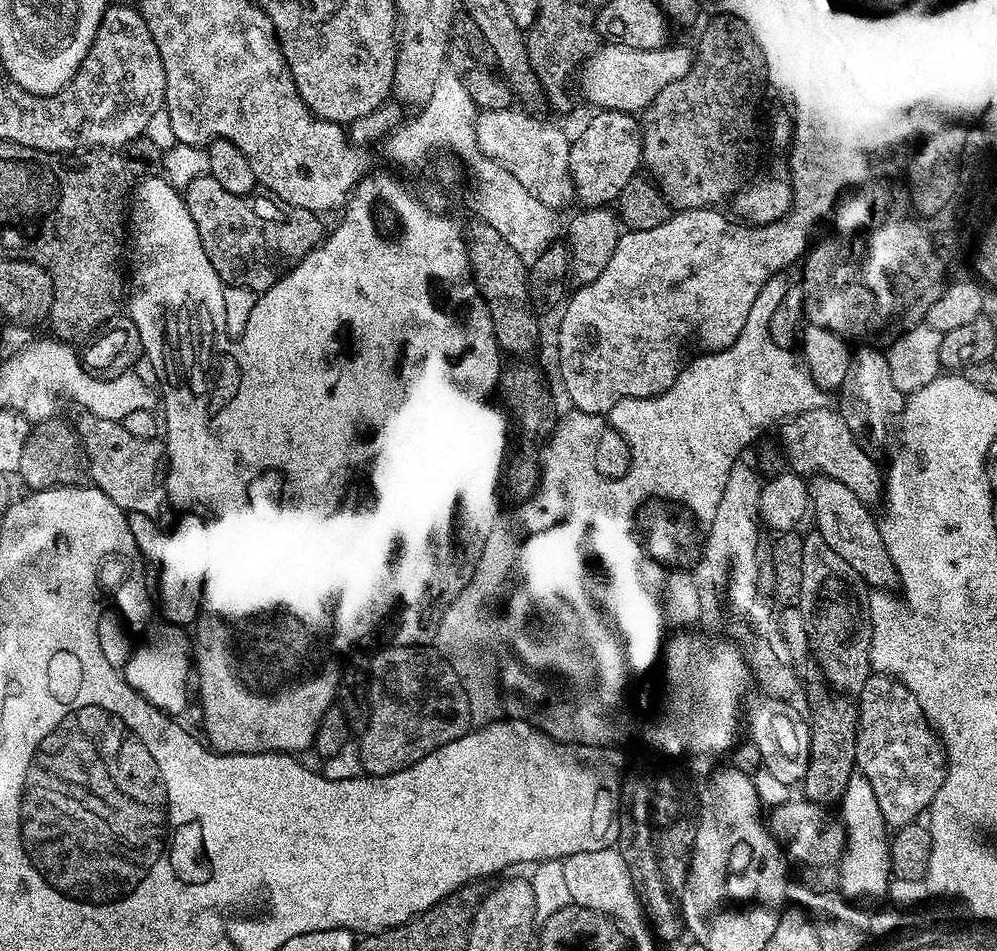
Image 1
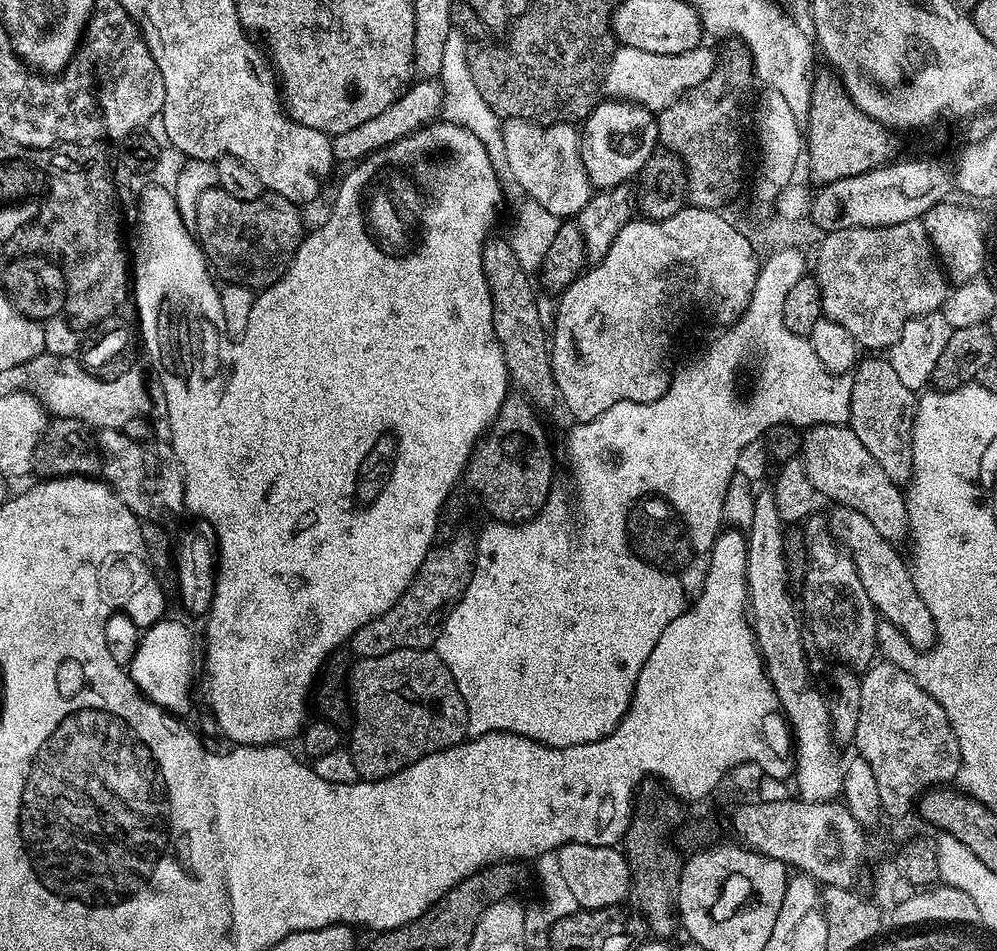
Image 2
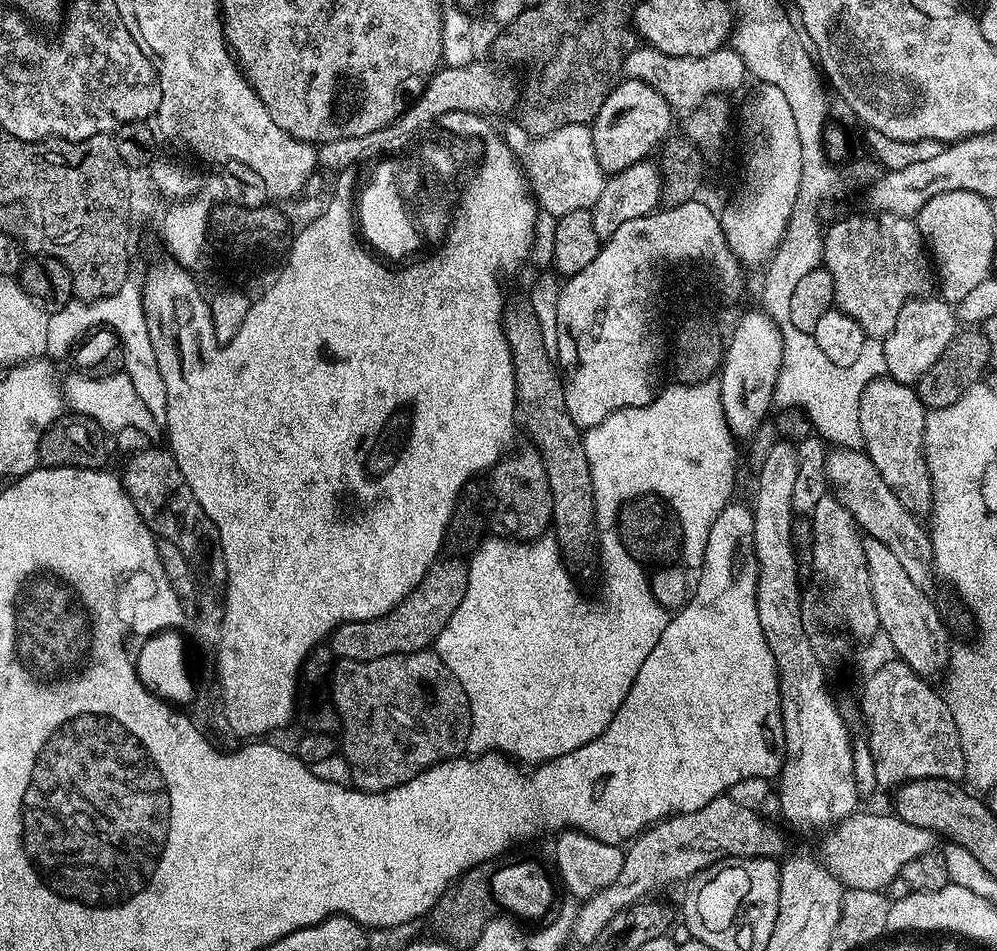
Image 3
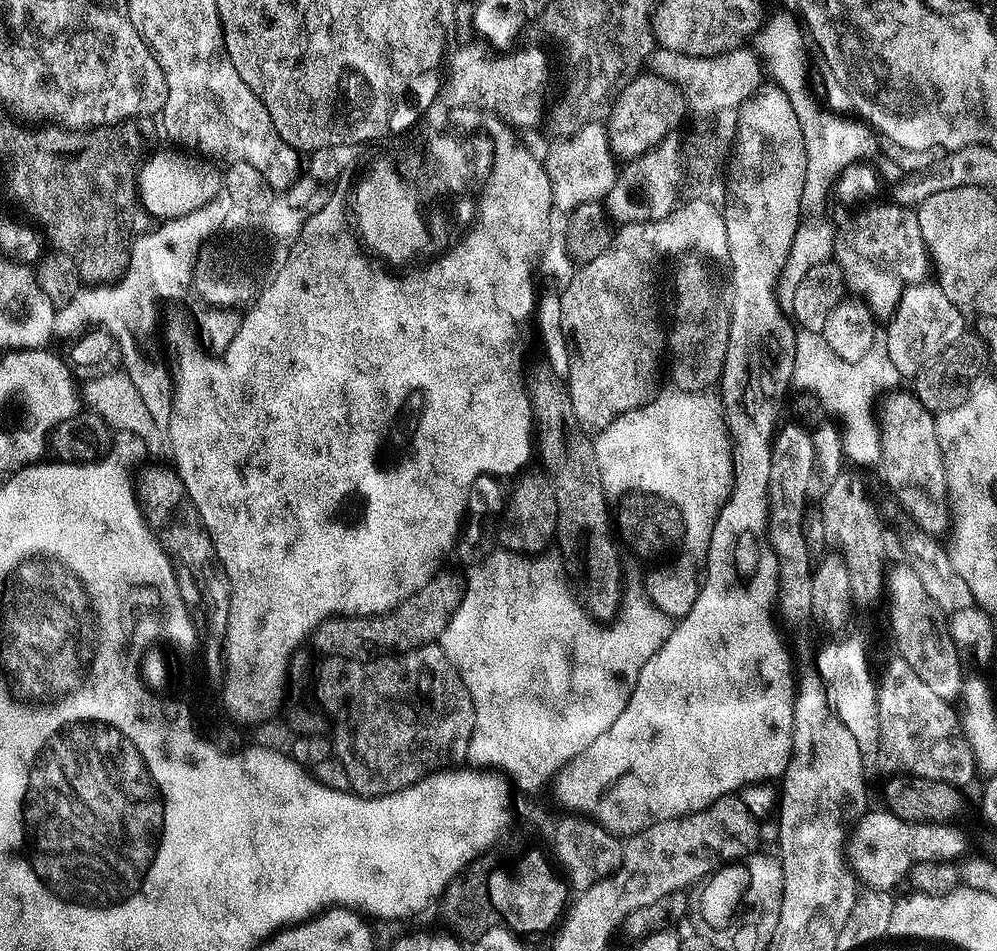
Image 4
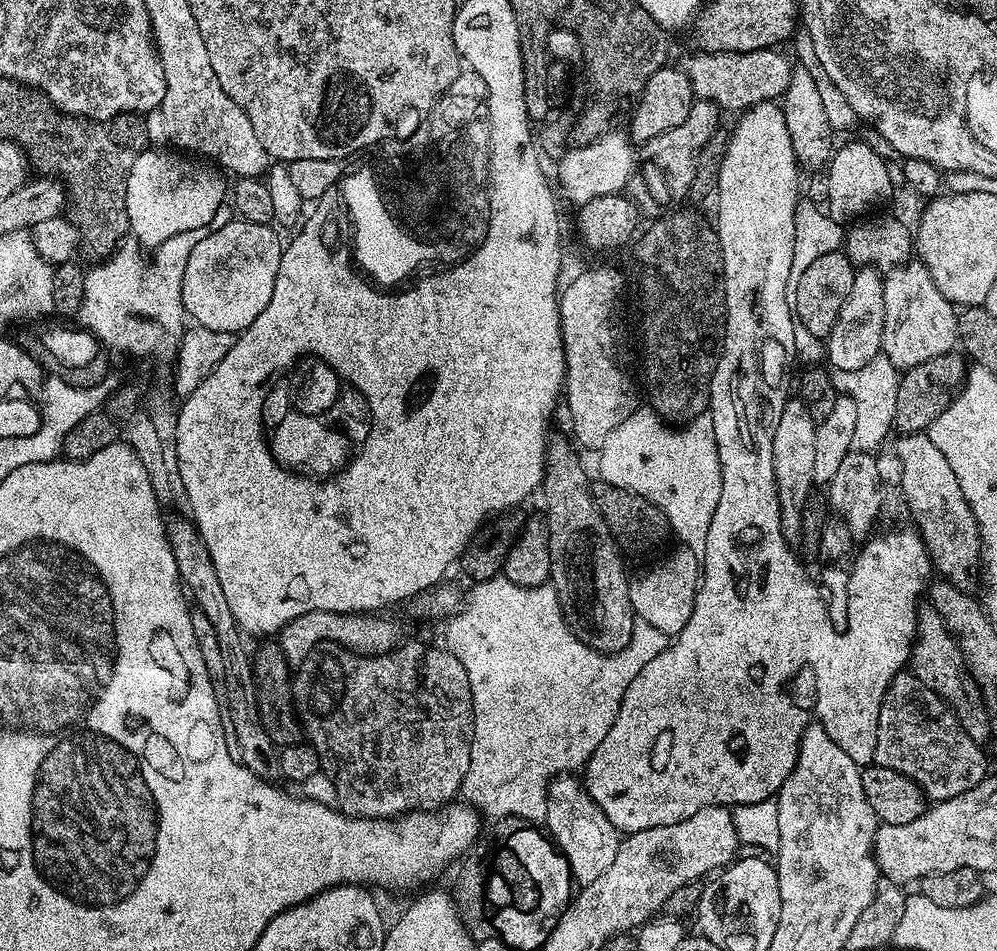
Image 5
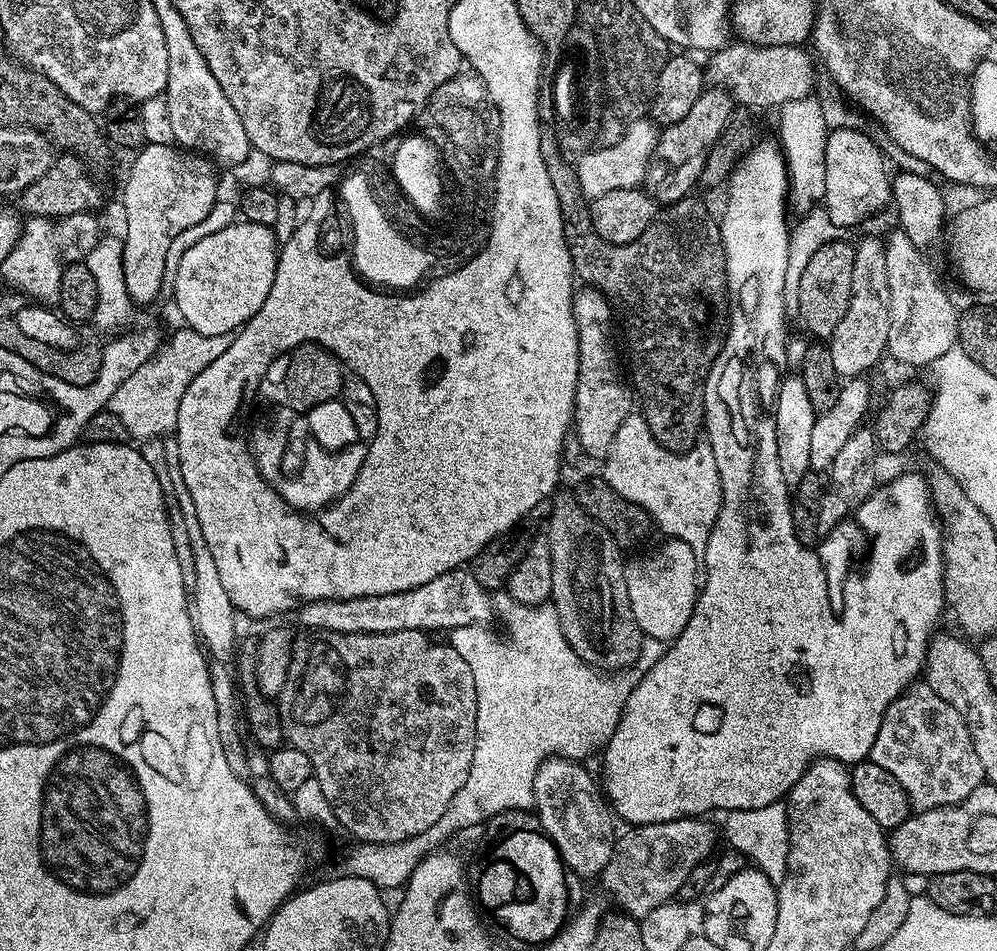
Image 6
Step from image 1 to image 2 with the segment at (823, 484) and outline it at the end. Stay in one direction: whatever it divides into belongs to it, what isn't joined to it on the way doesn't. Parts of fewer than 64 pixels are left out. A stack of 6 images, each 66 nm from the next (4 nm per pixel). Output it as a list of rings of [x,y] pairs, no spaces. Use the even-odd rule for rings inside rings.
[[[843,506],[833,507],[828,516],[828,526],[837,542],[844,545],[852,554],[856,563],[858,576],[862,578],[862,586],[866,586],[866,594],[870,594],[870,602],[877,613],[887,623],[897,628],[917,650],[927,650],[936,643],[936,627],[930,610],[926,610],[926,602],[918,594],[912,581],[909,565],[896,553],[897,545],[887,540],[875,530],[866,515],[858,510]]]

